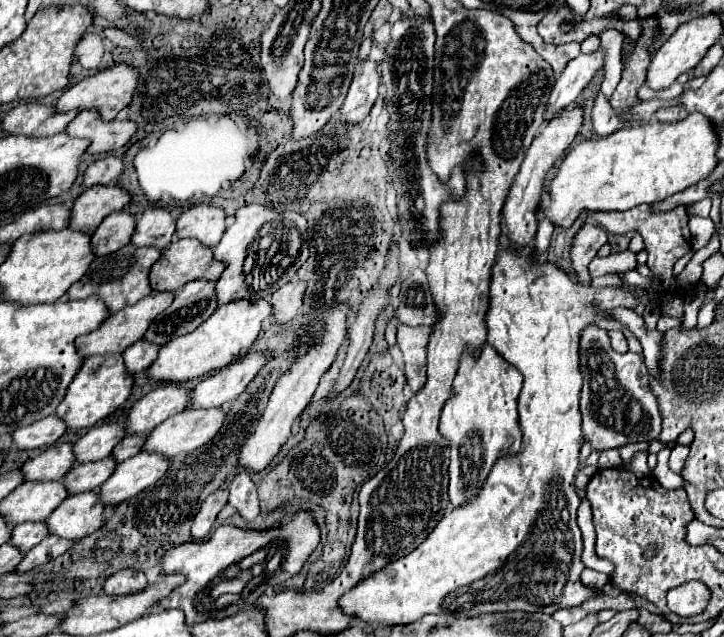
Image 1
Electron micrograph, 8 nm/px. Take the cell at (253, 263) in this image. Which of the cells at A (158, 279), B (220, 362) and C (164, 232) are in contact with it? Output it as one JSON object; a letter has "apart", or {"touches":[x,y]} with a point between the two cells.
{"A":{"touches":[218,261]},"B":{"touches":[241,299]},"C":"apart"}

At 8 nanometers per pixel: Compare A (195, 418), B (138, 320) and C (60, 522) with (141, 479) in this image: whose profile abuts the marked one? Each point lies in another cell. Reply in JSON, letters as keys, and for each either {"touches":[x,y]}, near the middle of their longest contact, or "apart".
{"A":{"touches":[156,453]},"B":"apart","C":{"touches":[100,500]}}

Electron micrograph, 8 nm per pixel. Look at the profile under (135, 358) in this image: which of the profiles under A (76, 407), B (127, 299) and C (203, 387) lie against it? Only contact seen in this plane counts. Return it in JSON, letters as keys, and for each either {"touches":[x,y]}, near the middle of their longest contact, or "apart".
{"A":{"touches":[124,365]},"B":"apart","C":"apart"}

